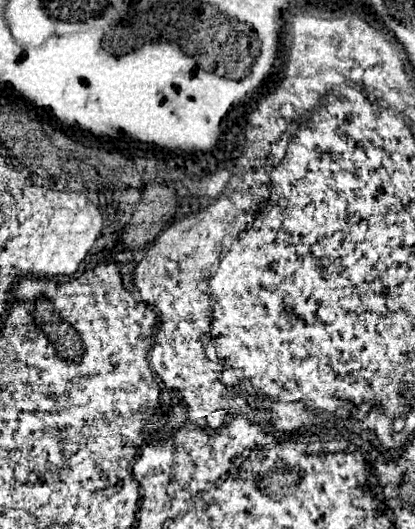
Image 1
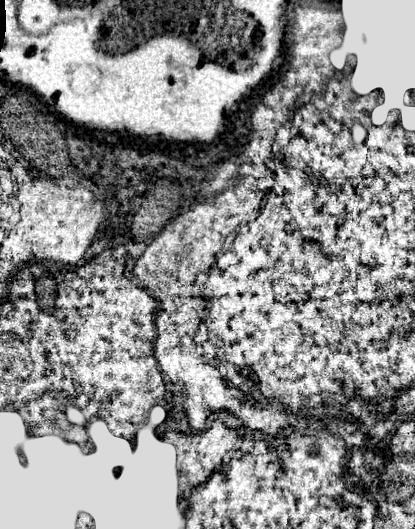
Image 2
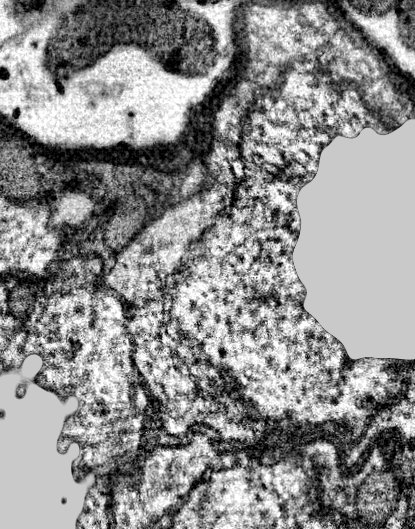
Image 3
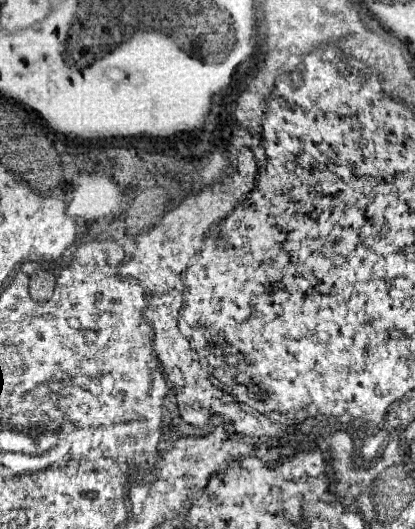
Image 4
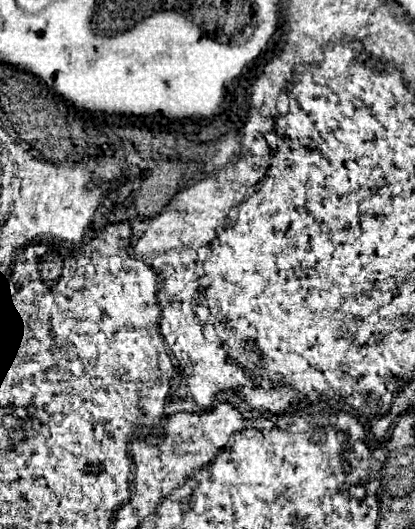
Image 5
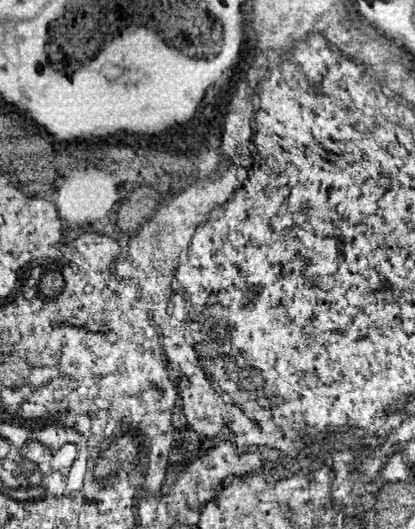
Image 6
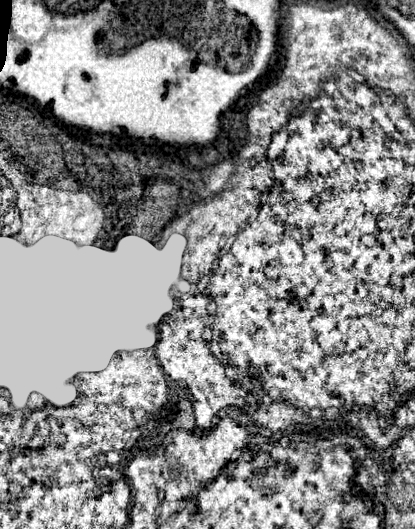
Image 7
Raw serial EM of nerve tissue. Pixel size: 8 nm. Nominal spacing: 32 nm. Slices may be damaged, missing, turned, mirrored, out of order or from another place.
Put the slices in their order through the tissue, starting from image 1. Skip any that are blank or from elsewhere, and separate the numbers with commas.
1, 7, 2, 5, 3, 4, 6

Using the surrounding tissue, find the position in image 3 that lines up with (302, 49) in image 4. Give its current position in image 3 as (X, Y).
(280, 61)

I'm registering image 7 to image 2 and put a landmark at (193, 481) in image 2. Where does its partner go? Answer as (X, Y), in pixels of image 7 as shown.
(201, 483)

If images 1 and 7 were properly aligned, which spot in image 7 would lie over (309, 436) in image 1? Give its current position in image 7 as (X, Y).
(299, 432)

